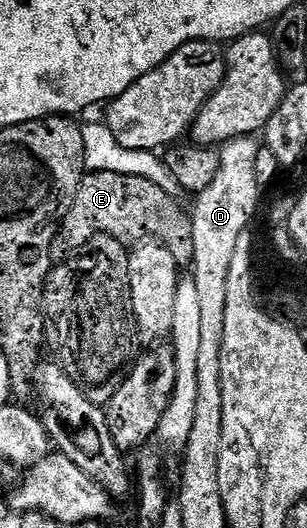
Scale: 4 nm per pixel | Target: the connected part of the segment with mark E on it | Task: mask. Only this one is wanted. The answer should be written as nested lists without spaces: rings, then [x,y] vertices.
[[[95,171],[86,173],[79,184],[79,192],[75,192],[75,200],[71,208],[61,219],[61,227],[57,230],[58,237],[71,236],[88,240],[94,234],[106,234],[112,238],[120,238],[129,244],[136,244],[146,236],[152,236],[156,241],[162,242],[175,256],[178,267],[185,268],[193,260],[193,219],[180,206],[181,203],[176,197],[168,195],[157,184],[143,176],[120,175],[118,172]]]

